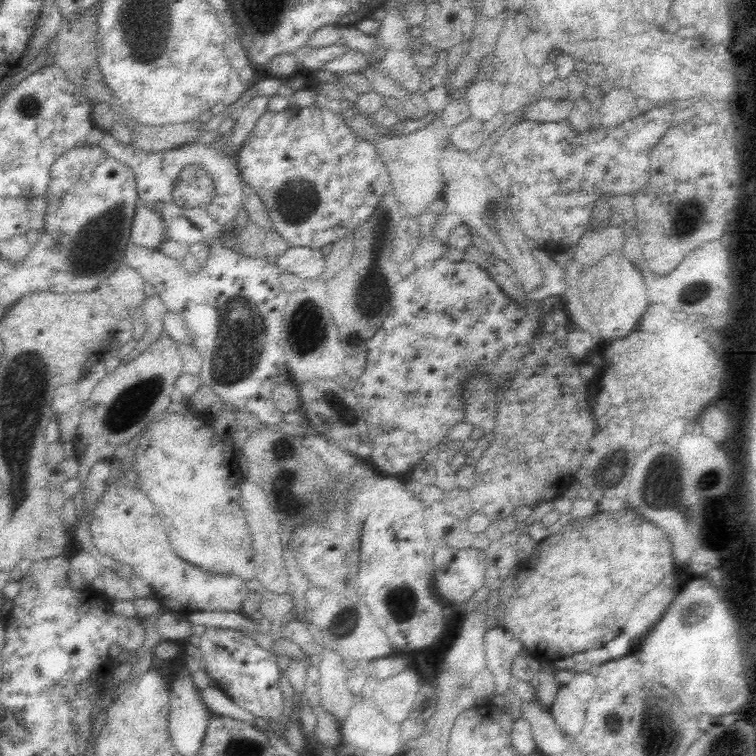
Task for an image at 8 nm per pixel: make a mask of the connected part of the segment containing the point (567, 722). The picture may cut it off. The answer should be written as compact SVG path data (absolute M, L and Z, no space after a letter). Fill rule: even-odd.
M559 688L554 703L548 708L558 728L570 736L579 734L585 725L586 704L574 698L568 688Z

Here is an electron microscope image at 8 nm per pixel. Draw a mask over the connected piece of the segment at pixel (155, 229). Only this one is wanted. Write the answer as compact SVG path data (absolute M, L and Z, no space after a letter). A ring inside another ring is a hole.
M138 202L135 214L131 238L136 240L136 245L149 250L158 249L160 244L166 240L162 230L162 218L147 206L144 208L140 202Z

